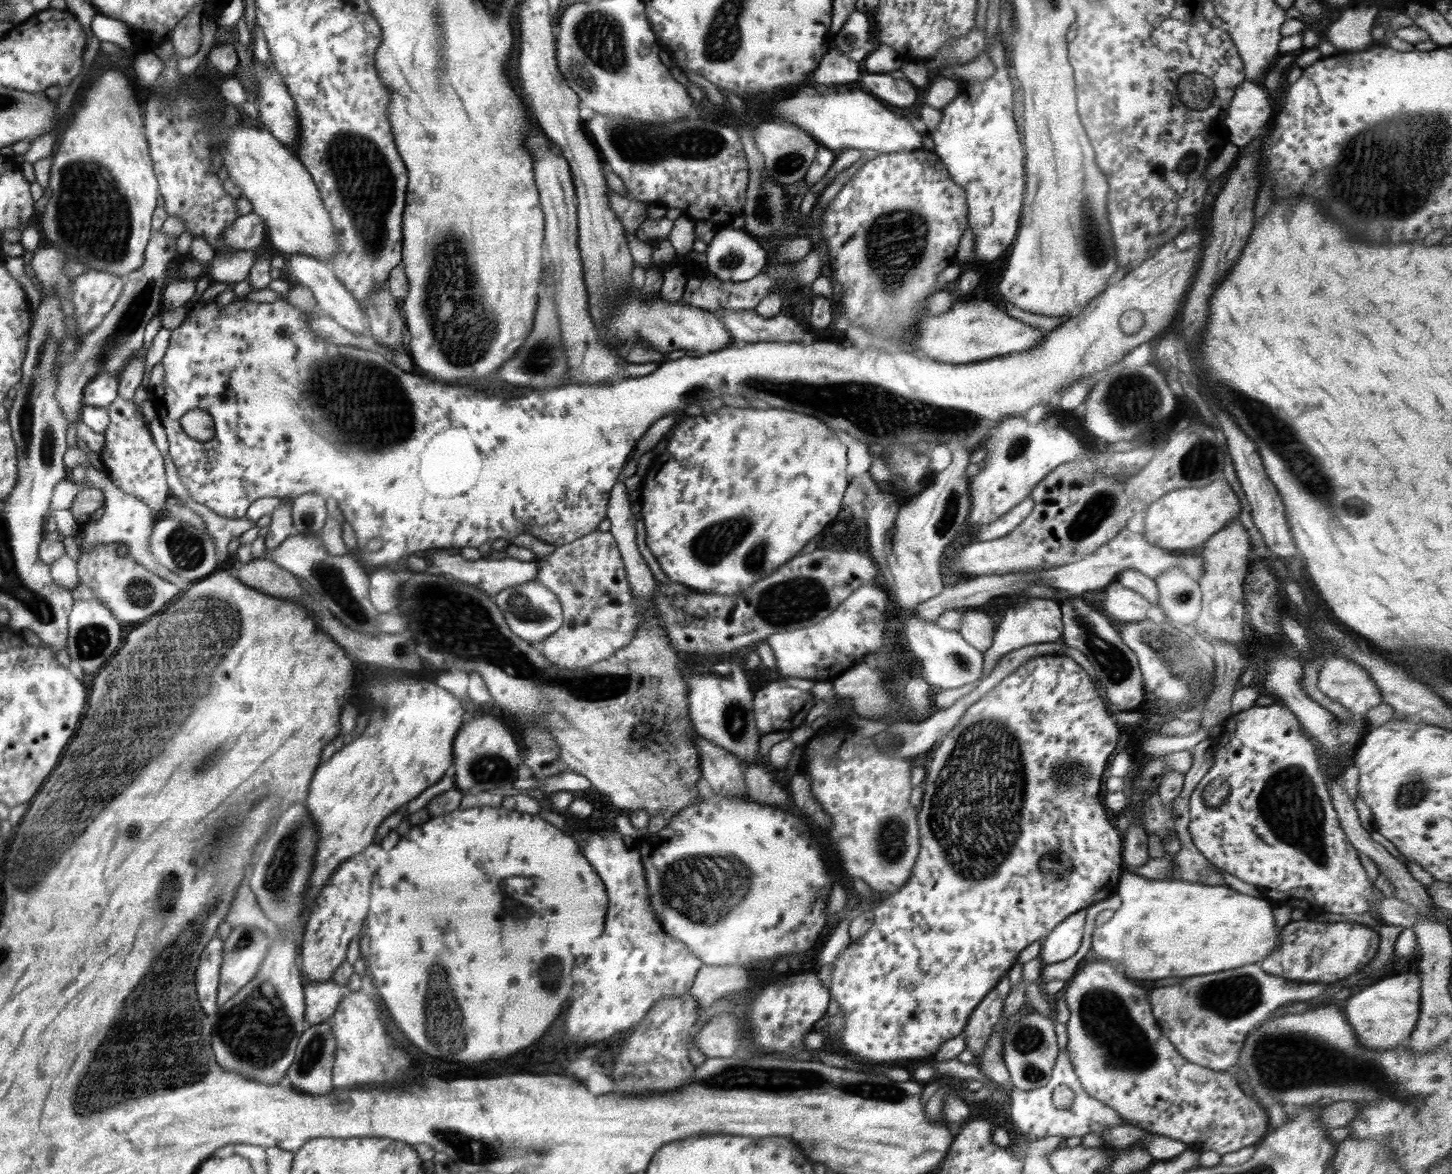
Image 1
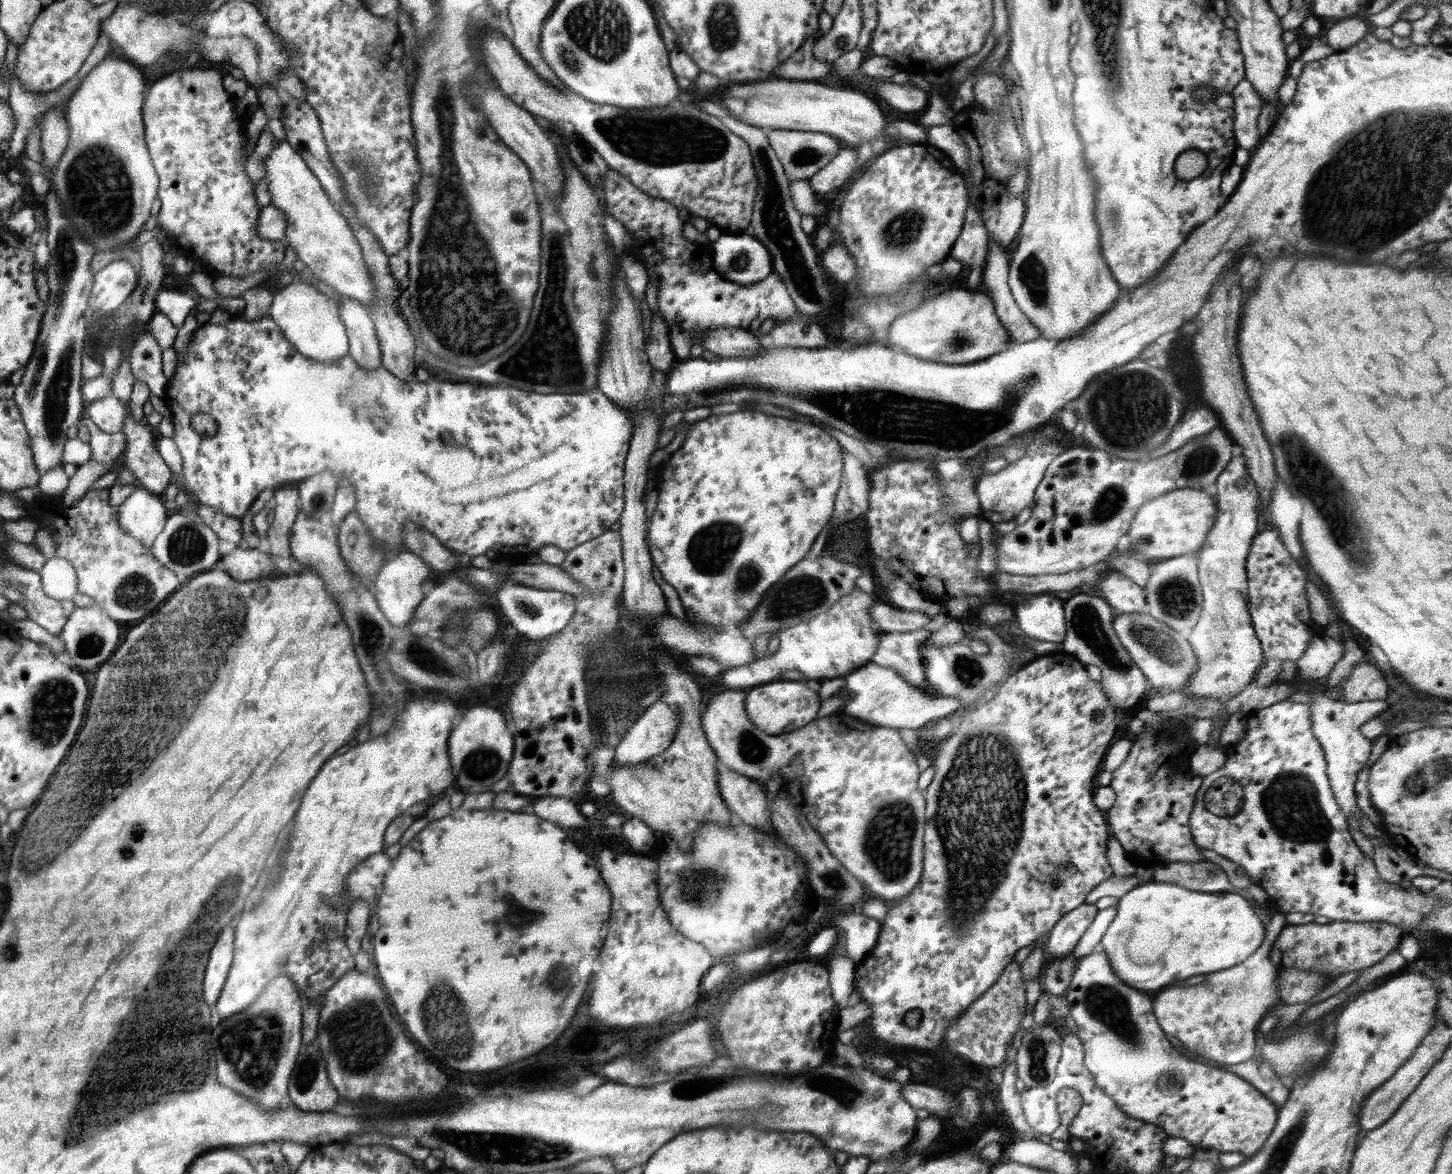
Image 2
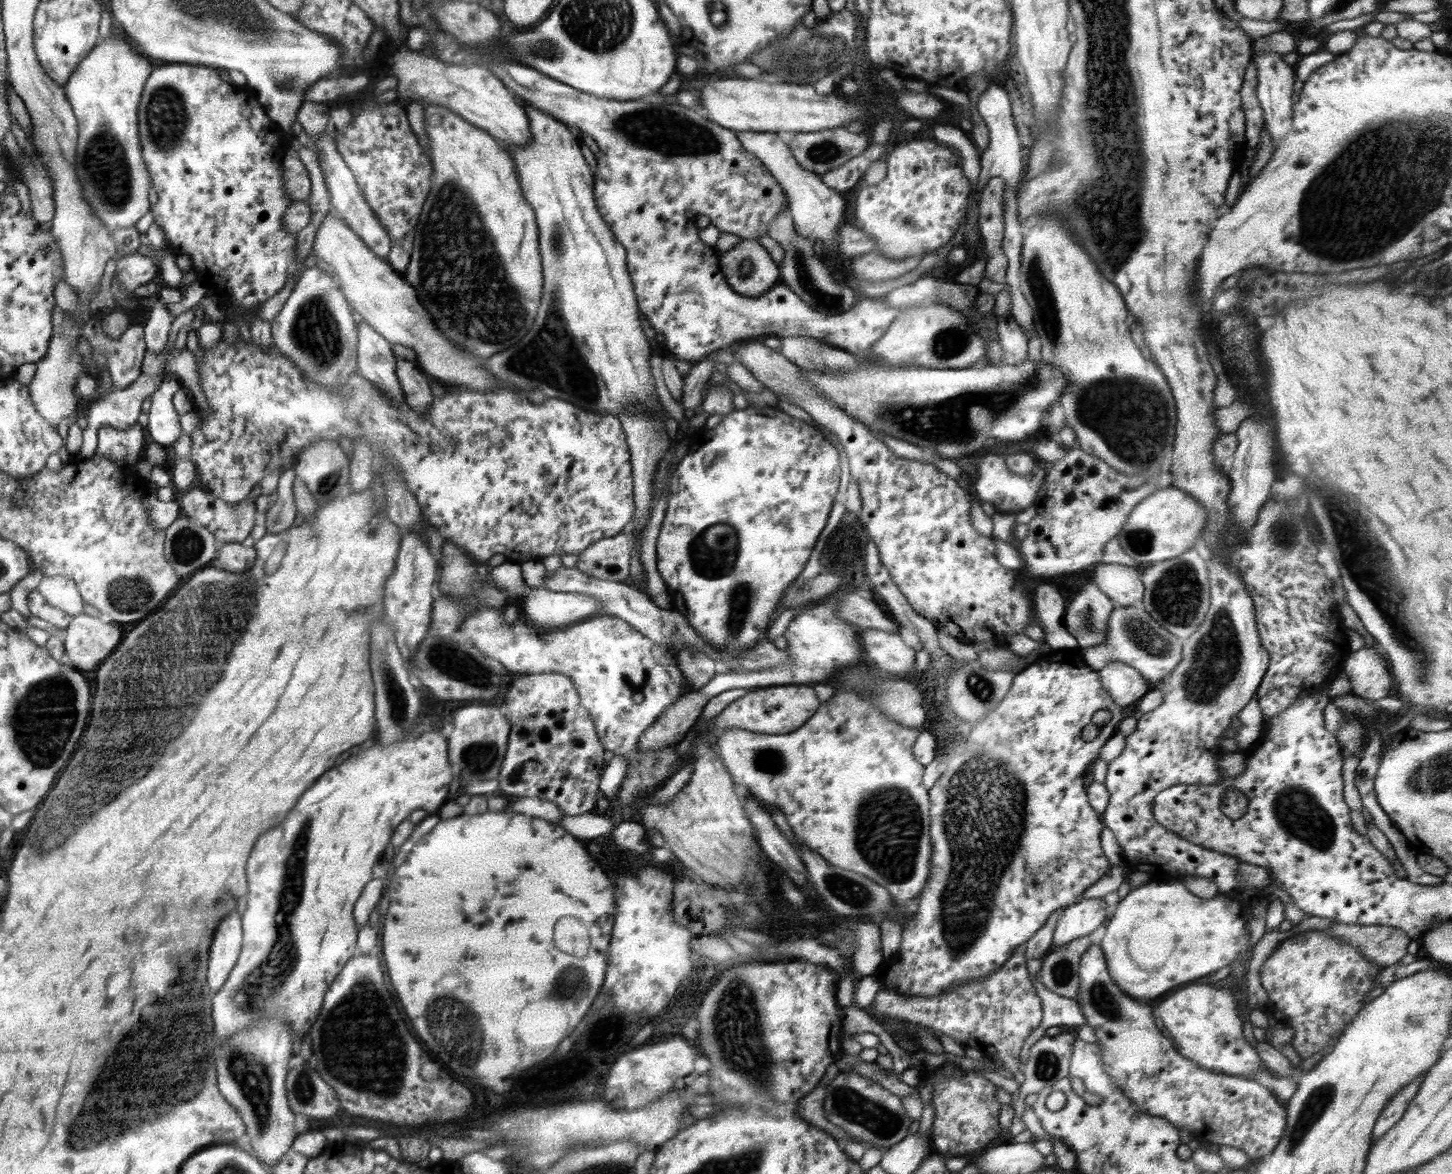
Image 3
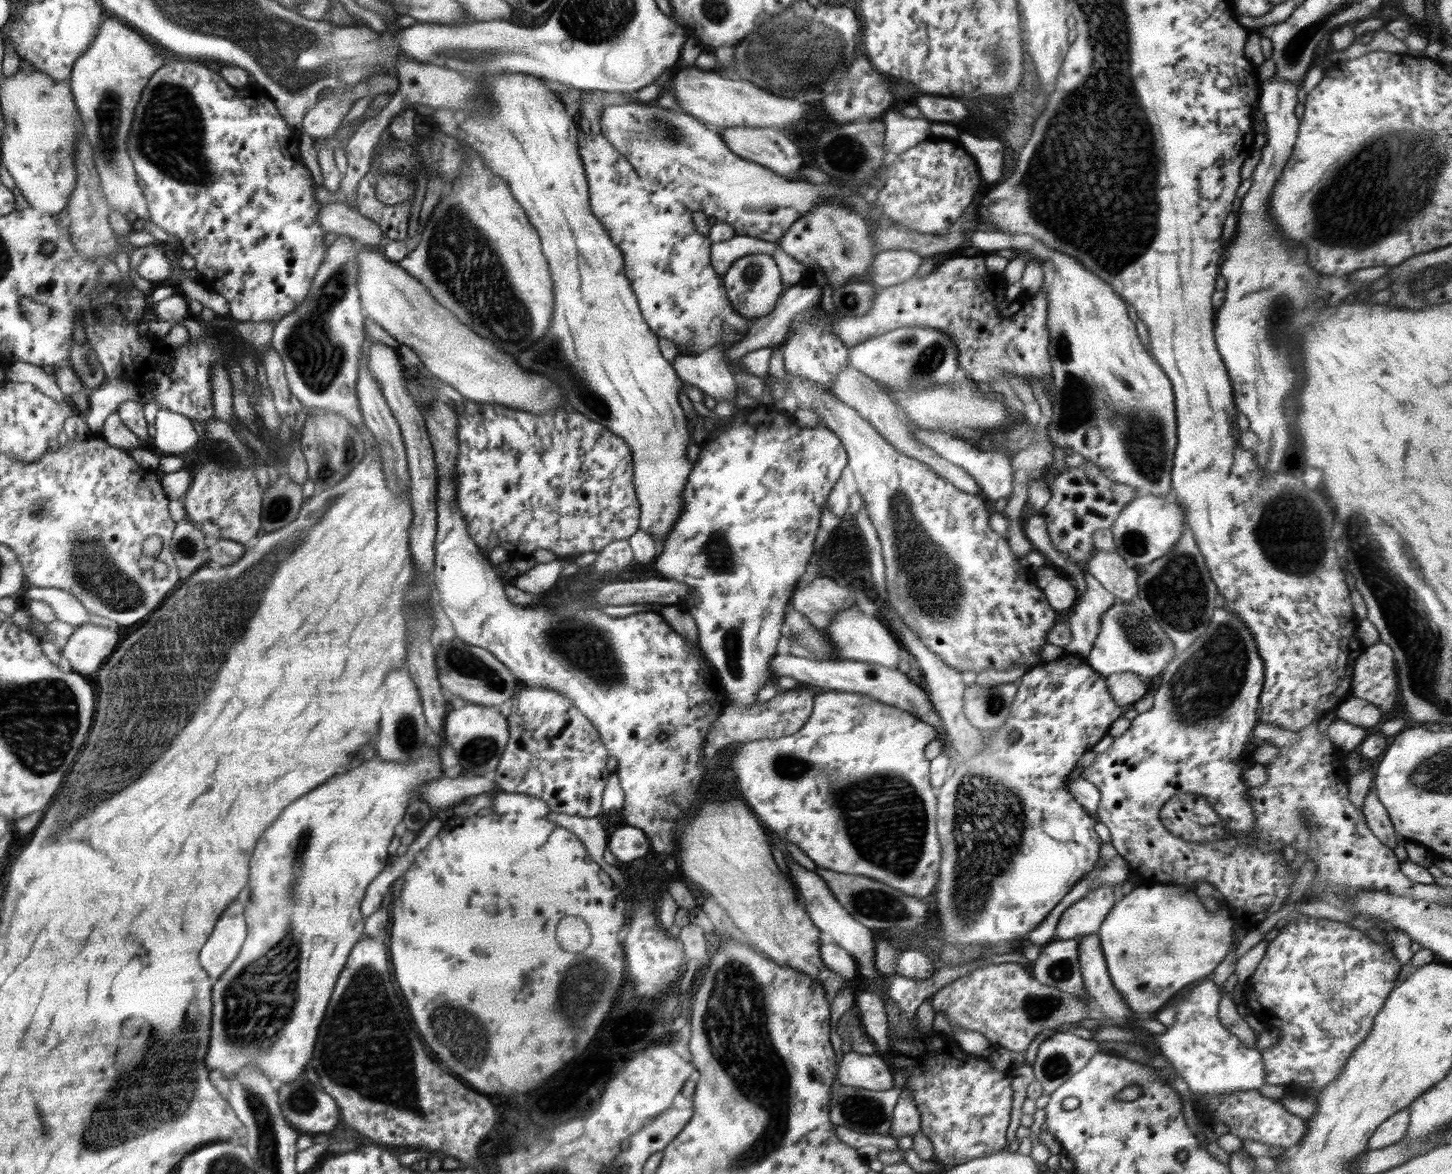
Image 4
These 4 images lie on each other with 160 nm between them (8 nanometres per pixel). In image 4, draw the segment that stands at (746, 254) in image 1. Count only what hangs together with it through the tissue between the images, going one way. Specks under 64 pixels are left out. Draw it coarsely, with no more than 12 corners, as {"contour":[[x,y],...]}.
{"contour":[[763,252],[735,260],[722,281],[734,311],[770,314],[785,289]]}

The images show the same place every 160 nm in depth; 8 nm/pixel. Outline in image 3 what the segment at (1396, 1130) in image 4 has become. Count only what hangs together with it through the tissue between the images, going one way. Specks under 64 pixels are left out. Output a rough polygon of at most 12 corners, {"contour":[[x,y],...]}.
{"contour":[[1424,1074],[1389,1100],[1374,1123],[1374,1140],[1382,1139],[1409,1107]]}

